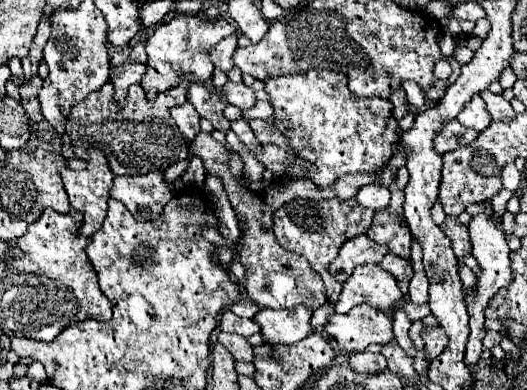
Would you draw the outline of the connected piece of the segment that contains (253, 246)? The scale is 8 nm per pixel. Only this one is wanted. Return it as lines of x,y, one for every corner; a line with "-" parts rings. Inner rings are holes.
200,132
196,136
196,140
190,144
190,152
198,154
204,160
204,168
206,168
208,176
218,176
222,180
222,186
224,186
228,200
236,212
236,218
242,222
242,226
246,226
242,230
240,240
238,240
238,248
240,248
240,262
246,268
244,288
246,288
250,300
254,304
258,304
260,308
272,308
272,310
292,308
298,304
304,304
312,310
322,306
326,302
326,290
324,290
322,278
312,274
312,270
310,270
308,262
304,262
304,258
300,258
298,254
290,254
288,250
284,250
276,242
276,238
272,234
272,214
288,200
294,200
294,198
308,198
308,200
330,200
330,198
348,200
348,198
354,198
362,186
376,182
376,178
382,174
384,166
372,174
346,174
346,176
338,178
334,184
330,184
328,188
318,190
314,182
308,182
308,178
290,180
290,182
283,184
280,181
267,180
250,182
248,178
232,176
230,168
228,168
230,150
224,144
218,144
206,132

